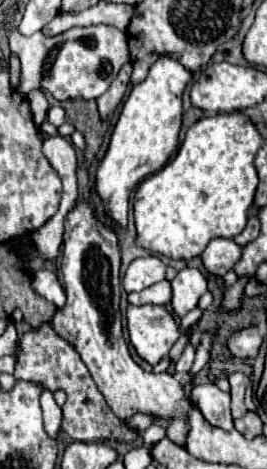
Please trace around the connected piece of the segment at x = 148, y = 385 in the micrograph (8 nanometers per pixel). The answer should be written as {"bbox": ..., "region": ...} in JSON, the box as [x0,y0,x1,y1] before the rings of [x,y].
{"bbox":[51,203,191,447],"region":[[[77,203],[65,221],[61,273],[67,293],[67,303],[55,313],[51,325],[57,335],[75,347],[87,365],[97,389],[107,399],[107,405],[119,419],[129,419],[135,413],[147,413],[153,419],[169,421],[167,439],[185,447],[187,441],[187,415],[191,401],[183,387],[171,373],[143,371],[133,357],[121,329],[119,311],[119,243],[111,229],[101,225],[89,203]]]}

